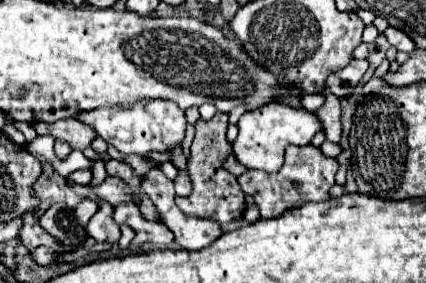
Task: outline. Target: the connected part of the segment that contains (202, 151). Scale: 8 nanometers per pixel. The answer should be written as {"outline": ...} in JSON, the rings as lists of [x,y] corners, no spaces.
{"outline":[[[216,114],[210,122],[198,120],[196,138],[192,142],[198,146],[192,146],[192,156],[188,162],[188,172],[190,172],[194,190],[186,198],[176,196],[176,204],[182,212],[186,212],[190,216],[200,216],[200,218],[214,218],[216,222],[222,222],[222,224],[240,220],[246,210],[244,192],[242,192],[236,176],[232,176],[230,172],[226,172],[222,168],[224,158],[232,154],[230,142],[226,140],[226,128],[228,128],[228,114]]]}

